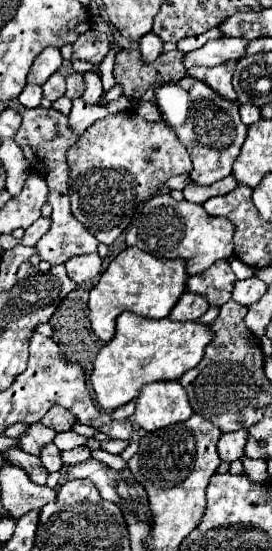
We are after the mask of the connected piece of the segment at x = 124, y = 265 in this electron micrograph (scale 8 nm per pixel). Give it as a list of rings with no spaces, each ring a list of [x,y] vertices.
[[[125,248],[113,258],[99,282],[89,292],[89,320],[93,332],[103,342],[111,340],[115,334],[115,318],[125,310],[153,320],[165,318],[185,292],[185,280],[187,272],[183,260],[155,258],[139,248]]]

